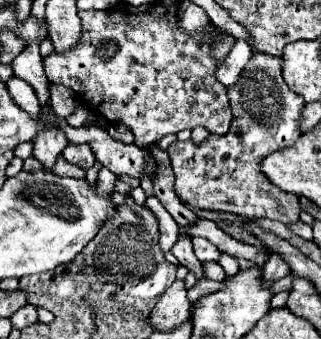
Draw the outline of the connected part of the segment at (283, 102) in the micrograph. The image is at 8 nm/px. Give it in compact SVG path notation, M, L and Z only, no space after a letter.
M253 52L237 82L227 86L233 110L231 128L225 136L207 136L201 144L175 140L167 154L175 172L175 192L181 202L203 210L217 210L249 218L269 218L283 224L299 220L299 198L281 192L259 172L261 156L287 148L301 134L301 96L291 92L281 76L281 58Z

